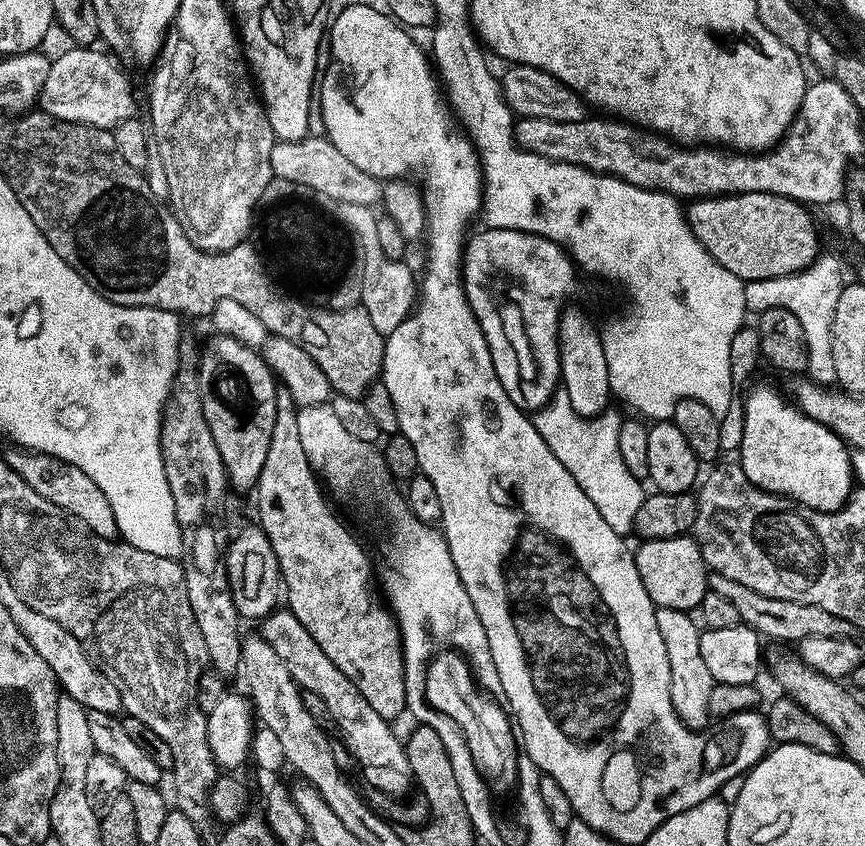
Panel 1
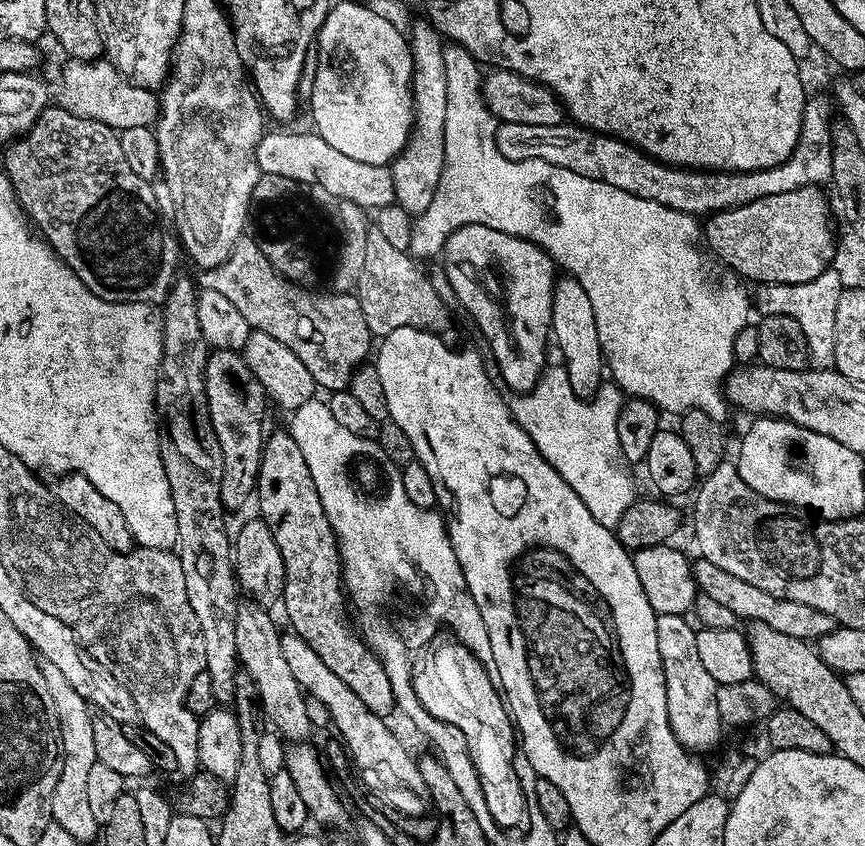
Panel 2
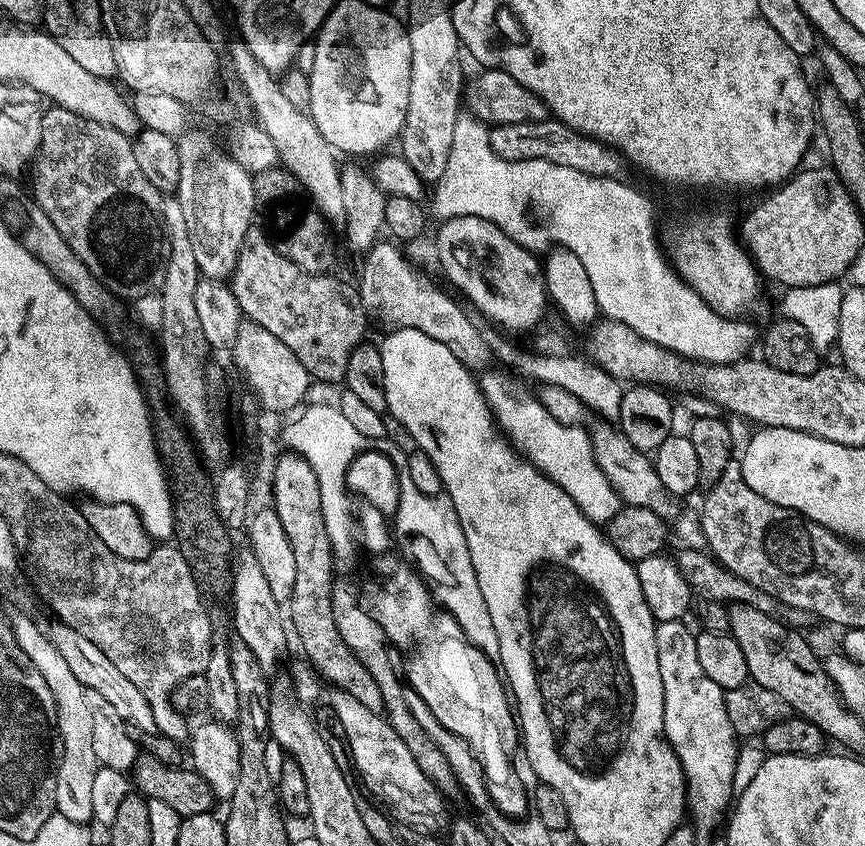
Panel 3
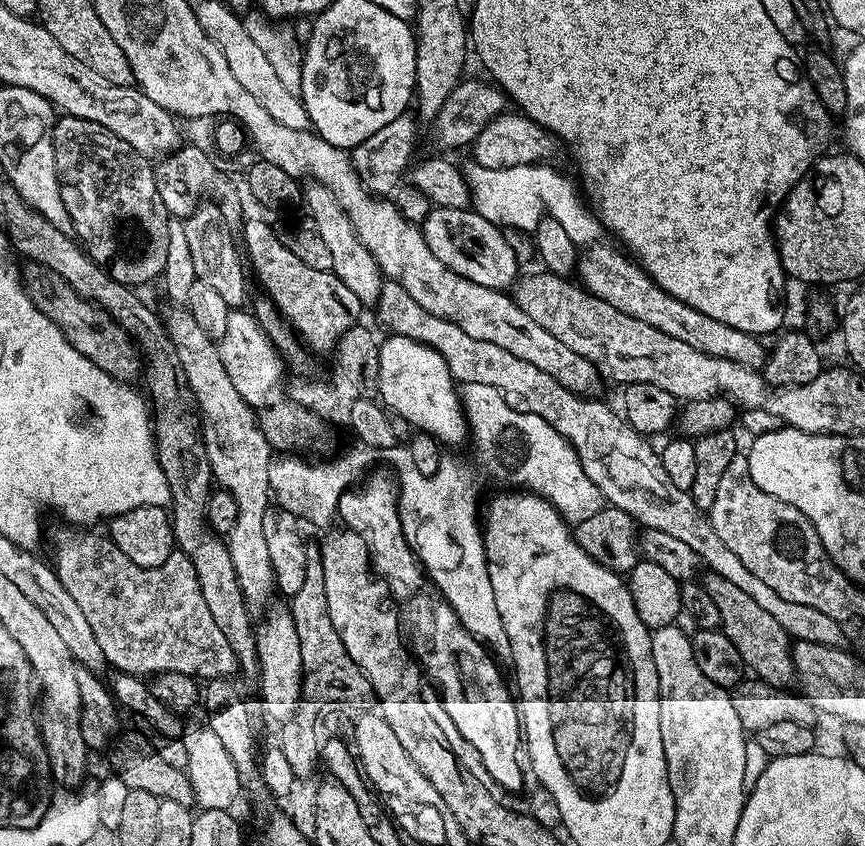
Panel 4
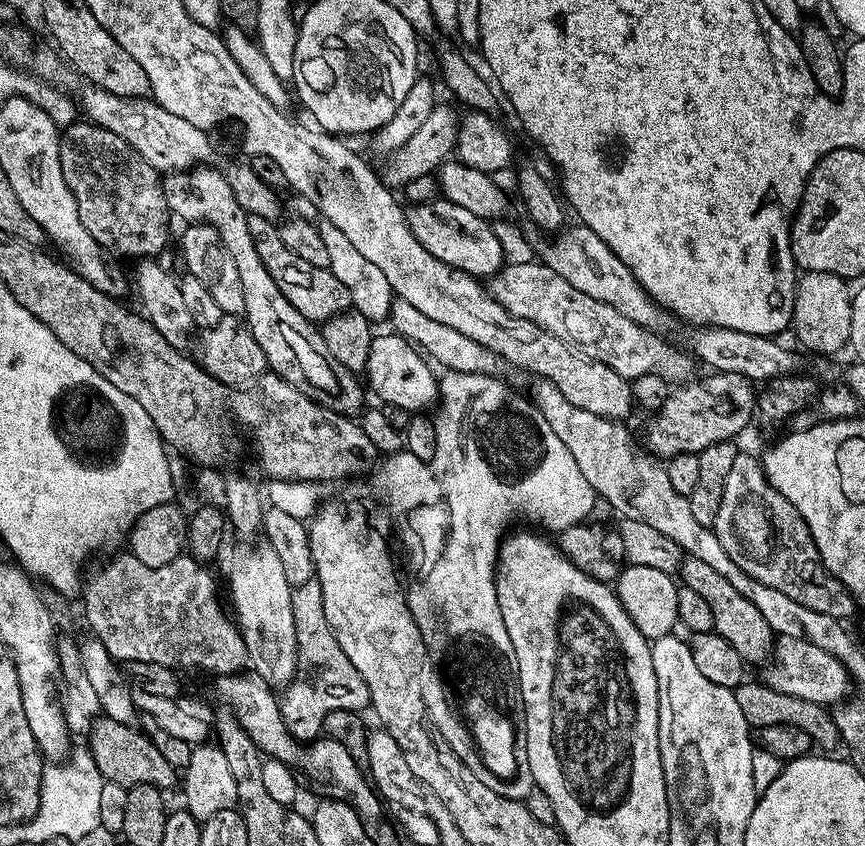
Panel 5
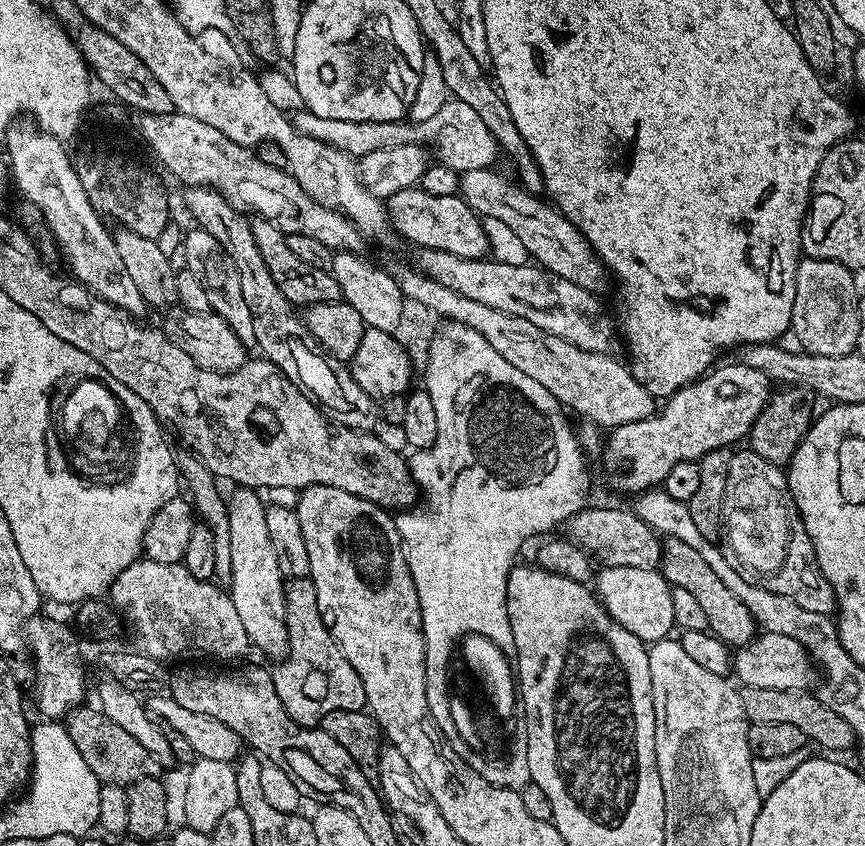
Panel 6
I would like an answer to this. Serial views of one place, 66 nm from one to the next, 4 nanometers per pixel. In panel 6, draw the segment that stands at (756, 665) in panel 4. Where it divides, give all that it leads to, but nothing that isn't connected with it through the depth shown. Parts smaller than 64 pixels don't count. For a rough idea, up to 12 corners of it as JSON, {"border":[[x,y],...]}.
{"border":[[663,541],[662,571],[698,598],[713,636],[733,649],[756,619],[686,542]]}

